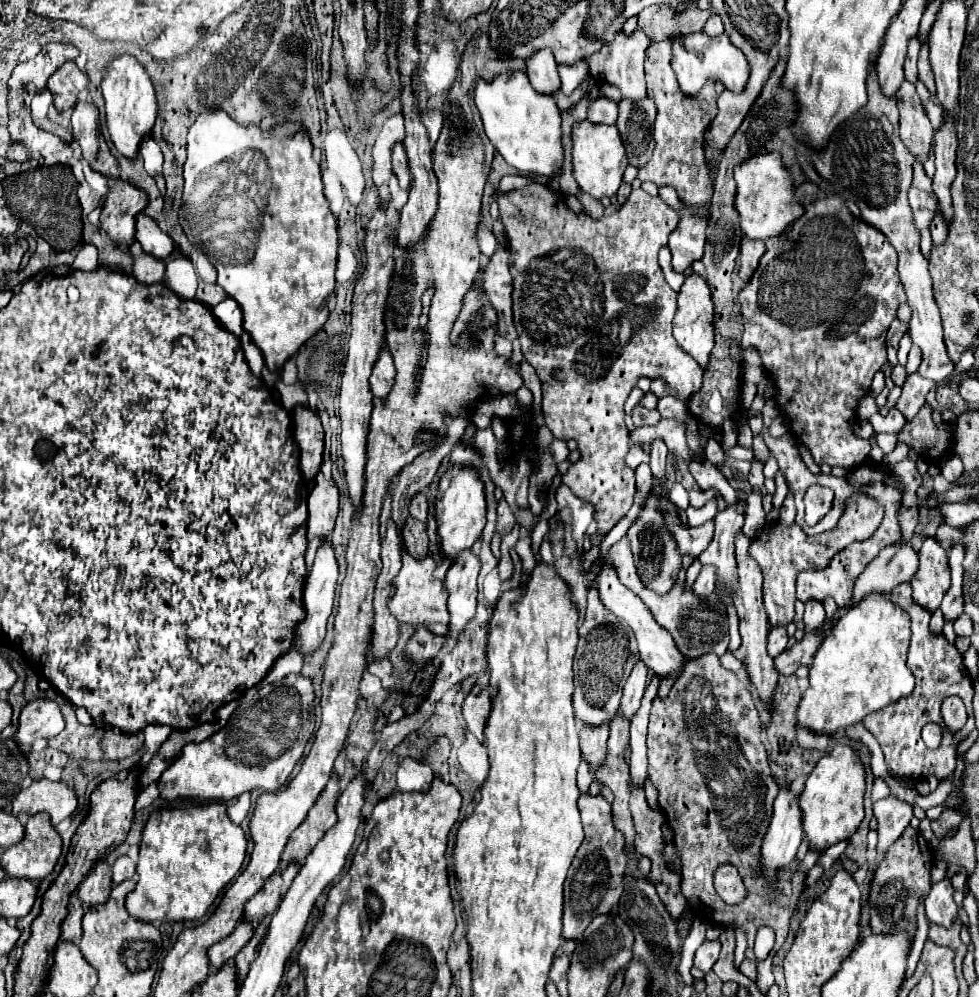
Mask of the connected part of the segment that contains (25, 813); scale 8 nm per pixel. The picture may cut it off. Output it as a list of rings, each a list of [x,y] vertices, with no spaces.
[[[34,781],[28,789],[22,789],[12,801],[12,815],[18,817],[22,823],[28,821],[34,813],[46,811],[50,813],[52,825],[58,825],[62,819],[70,817],[78,807],[78,799],[74,791],[62,781]]]

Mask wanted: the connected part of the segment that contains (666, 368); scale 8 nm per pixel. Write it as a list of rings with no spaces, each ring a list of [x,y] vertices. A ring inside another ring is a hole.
[[[532,181],[530,185],[526,185],[524,189],[516,189],[516,191],[508,191],[508,193],[498,193],[496,197],[498,207],[500,207],[500,219],[504,223],[506,235],[508,235],[508,243],[510,243],[510,271],[514,277],[514,291],[512,291],[512,301],[514,301],[514,325],[518,331],[518,339],[522,343],[522,353],[524,359],[536,369],[536,375],[542,381],[542,411],[544,411],[544,423],[546,427],[552,431],[552,435],[556,439],[576,439],[578,441],[578,449],[582,453],[580,461],[574,463],[564,475],[562,475],[562,483],[568,485],[580,499],[590,501],[596,507],[596,521],[598,521],[598,531],[600,533],[608,533],[632,507],[632,497],[636,491],[634,485],[634,471],[628,469],[624,465],[624,455],[628,451],[628,429],[624,425],[624,403],[632,391],[632,387],[636,385],[638,377],[662,377],[668,383],[668,395],[676,393],[682,401],[686,401],[694,391],[700,389],[702,385],[702,373],[704,369],[684,351],[678,349],[678,343],[674,341],[672,335],[672,319],[676,313],[676,291],[666,283],[664,275],[662,275],[662,267],[658,263],[658,251],[662,245],[668,243],[668,235],[674,231],[674,227],[678,225],[678,215],[672,207],[668,207],[660,197],[652,197],[648,193],[644,193],[642,189],[634,189],[630,199],[610,217],[602,217],[602,219],[592,219],[584,213],[574,213],[572,209],[566,207],[564,199],[556,193],[552,193],[548,187],[544,187],[542,183]]]

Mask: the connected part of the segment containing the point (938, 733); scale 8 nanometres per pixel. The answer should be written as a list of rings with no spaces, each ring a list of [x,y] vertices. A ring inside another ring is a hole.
[[[927,723],[922,729],[921,736],[928,748],[937,748],[942,739],[942,728],[936,723]]]

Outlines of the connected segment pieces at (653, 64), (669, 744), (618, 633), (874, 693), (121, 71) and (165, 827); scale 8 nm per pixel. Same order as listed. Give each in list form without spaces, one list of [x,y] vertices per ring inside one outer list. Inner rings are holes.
[[[670,41],[652,43],[646,51],[646,83],[648,97],[656,103],[658,115],[654,123],[654,155],[643,167],[638,178],[642,182],[651,181],[658,187],[670,186],[676,189],[678,197],[686,205],[704,205],[712,197],[712,179],[710,167],[704,163],[704,131],[716,115],[716,91],[714,85],[706,85],[698,95],[688,97],[680,91],[674,71],[670,67],[672,51]]]
[[[708,653],[694,661],[688,661],[670,689],[670,695],[664,699],[652,701],[650,725],[648,725],[648,775],[652,785],[658,789],[658,805],[666,815],[668,827],[674,831],[674,845],[682,857],[682,893],[690,901],[694,901],[696,909],[704,911],[716,923],[732,923],[732,927],[742,927],[748,933],[748,949],[746,959],[758,965],[758,971],[766,979],[774,979],[772,975],[772,953],[768,959],[758,961],[754,955],[754,937],[760,927],[772,927],[776,933],[776,945],[782,945],[788,935],[788,923],[794,913],[796,901],[804,889],[804,875],[798,871],[798,861],[790,863],[774,885],[768,885],[766,879],[758,871],[760,845],[772,817],[772,803],[780,791],[776,785],[770,765],[768,753],[762,743],[762,721],[758,709],[750,697],[746,681],[738,681],[736,673],[724,669],[718,661],[718,655]],[[732,863],[738,867],[740,877],[746,885],[746,899],[738,905],[726,905],[718,899],[718,893],[712,885],[712,873],[716,865]]]
[[[588,589],[588,607],[584,623],[578,629],[580,641],[574,657],[574,713],[580,725],[604,725],[618,713],[622,687],[630,675],[638,649],[634,633],[618,623],[618,617],[604,609],[596,589]]]
[[[870,595],[858,605],[848,609],[828,631],[814,655],[810,667],[810,687],[804,691],[798,703],[798,725],[812,733],[832,735],[838,729],[860,723],[866,715],[884,709],[890,703],[896,703],[902,697],[908,697],[914,689],[914,677],[906,667],[906,651],[910,641],[910,617],[904,609],[890,603],[882,595]]]
[[[122,55],[114,59],[108,65],[106,77],[102,81],[102,93],[106,101],[106,125],[108,125],[114,147],[124,157],[136,159],[140,151],[140,143],[144,141],[144,137],[152,135],[152,127],[158,115],[156,91],[146,69],[132,55]]]
[[[224,803],[158,809],[150,815],[142,833],[138,883],[126,897],[126,909],[146,923],[200,919],[218,893],[238,875],[244,857],[244,831],[228,819]]]

